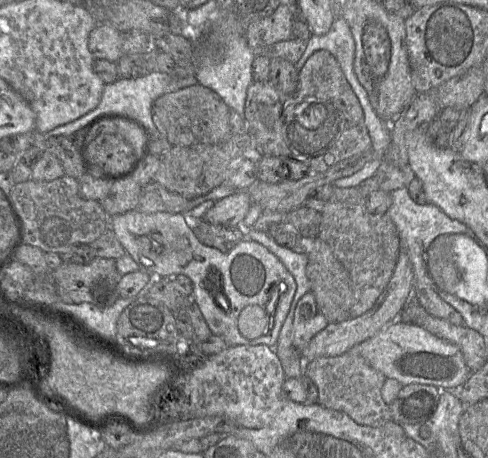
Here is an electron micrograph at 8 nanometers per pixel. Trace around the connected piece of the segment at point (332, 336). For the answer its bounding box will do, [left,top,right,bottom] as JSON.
[300,242,413,363]

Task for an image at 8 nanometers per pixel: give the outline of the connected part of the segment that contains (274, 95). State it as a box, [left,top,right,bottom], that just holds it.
[244,50,372,172]

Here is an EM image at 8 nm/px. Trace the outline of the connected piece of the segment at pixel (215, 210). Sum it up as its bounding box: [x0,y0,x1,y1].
[203,190,251,226]

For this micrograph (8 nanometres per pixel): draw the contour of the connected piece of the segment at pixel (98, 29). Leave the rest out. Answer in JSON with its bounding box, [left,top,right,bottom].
[88,23,123,63]

